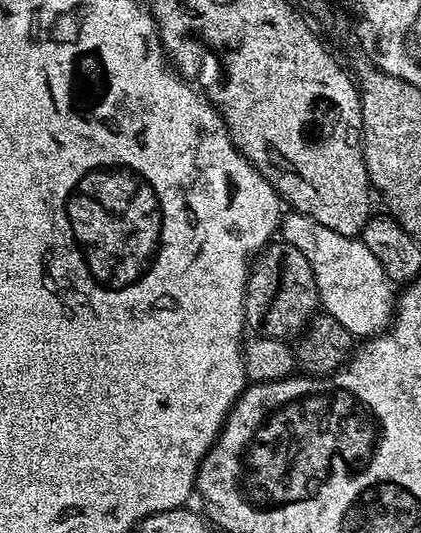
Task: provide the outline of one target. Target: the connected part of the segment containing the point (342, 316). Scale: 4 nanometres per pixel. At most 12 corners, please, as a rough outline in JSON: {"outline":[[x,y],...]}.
{"outline":[[296,212],[320,309],[355,336],[392,323],[394,283],[360,237]]}

